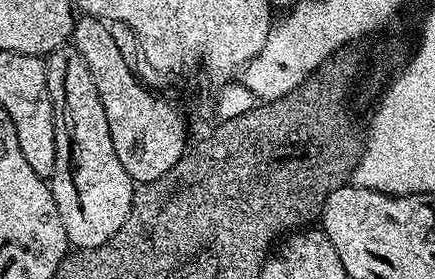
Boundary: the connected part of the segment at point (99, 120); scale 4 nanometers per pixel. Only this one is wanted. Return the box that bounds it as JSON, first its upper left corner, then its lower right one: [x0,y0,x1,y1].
[45,42,136,250]

